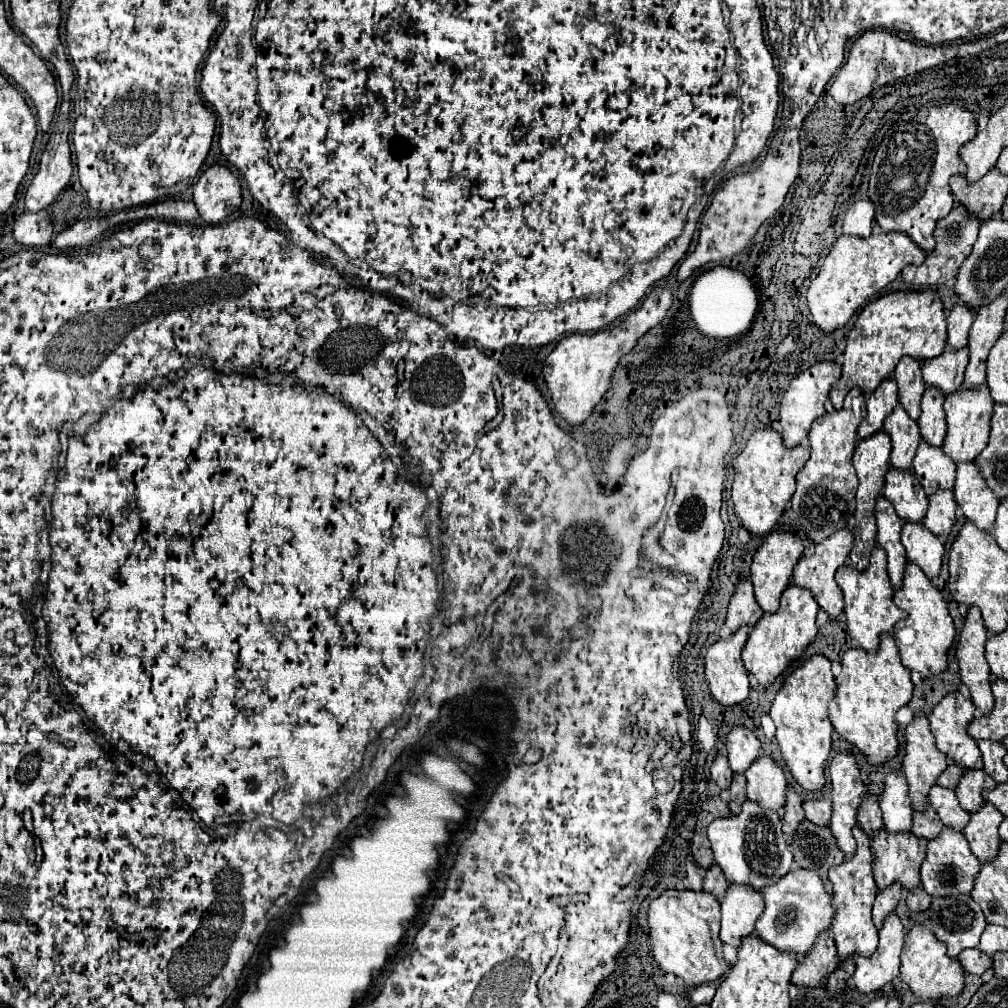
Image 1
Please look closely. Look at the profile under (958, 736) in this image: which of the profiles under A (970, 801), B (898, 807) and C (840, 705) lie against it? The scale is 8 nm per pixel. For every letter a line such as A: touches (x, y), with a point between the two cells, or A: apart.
A: touches (973, 769)
B: apart
C: apart

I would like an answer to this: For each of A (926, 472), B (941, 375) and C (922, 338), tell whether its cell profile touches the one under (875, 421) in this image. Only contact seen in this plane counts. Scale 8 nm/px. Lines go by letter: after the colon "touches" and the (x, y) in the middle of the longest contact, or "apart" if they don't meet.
A: apart
B: apart
C: touches (878, 385)

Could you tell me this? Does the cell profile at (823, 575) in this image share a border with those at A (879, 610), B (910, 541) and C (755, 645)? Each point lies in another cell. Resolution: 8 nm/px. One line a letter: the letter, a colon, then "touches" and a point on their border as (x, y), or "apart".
A: touches (839, 586)
B: apart
C: touches (808, 590)

